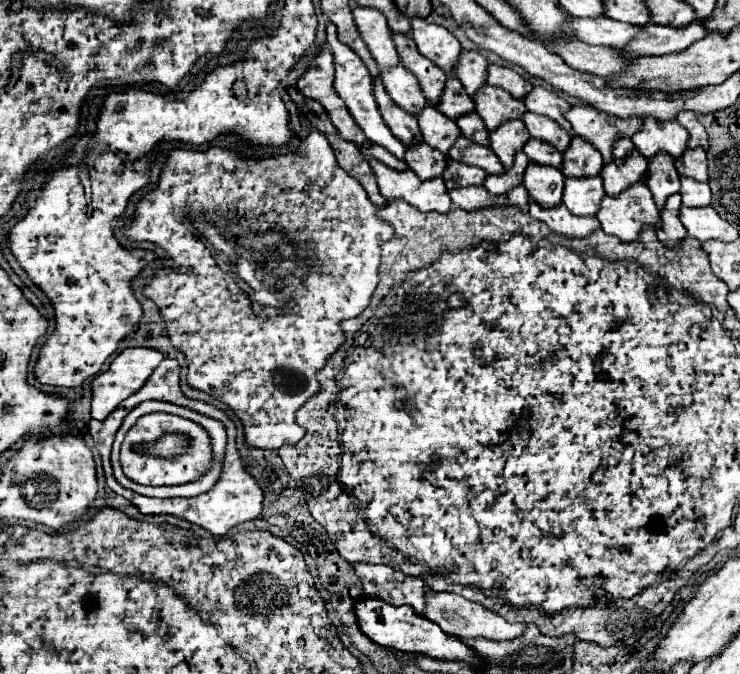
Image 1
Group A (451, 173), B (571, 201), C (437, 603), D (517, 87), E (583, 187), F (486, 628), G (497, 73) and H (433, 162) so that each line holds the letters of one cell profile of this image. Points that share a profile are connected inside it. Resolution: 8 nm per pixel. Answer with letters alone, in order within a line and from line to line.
A
B E
C F
D G
H

